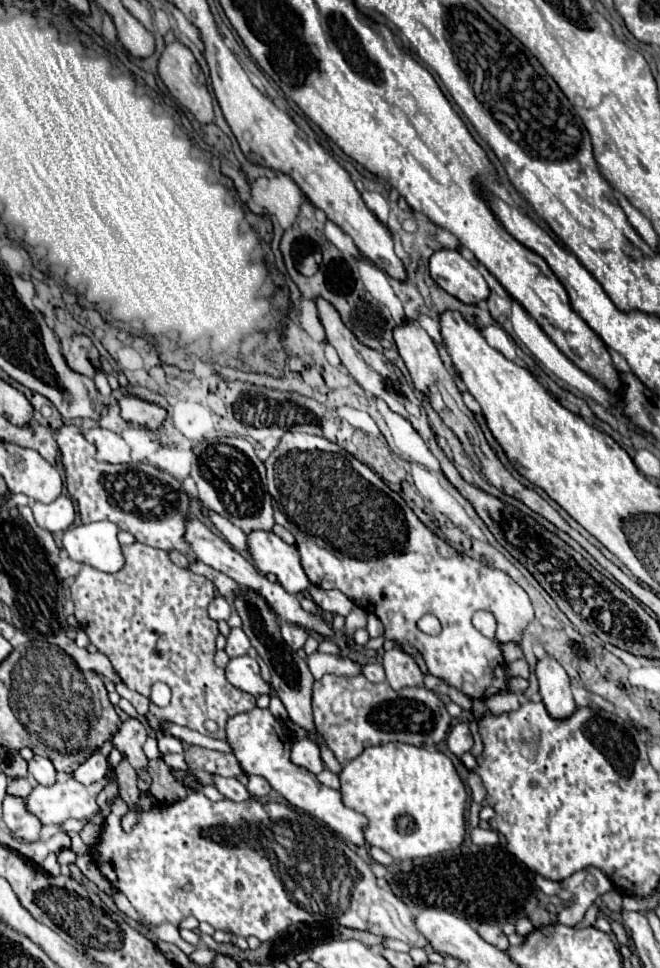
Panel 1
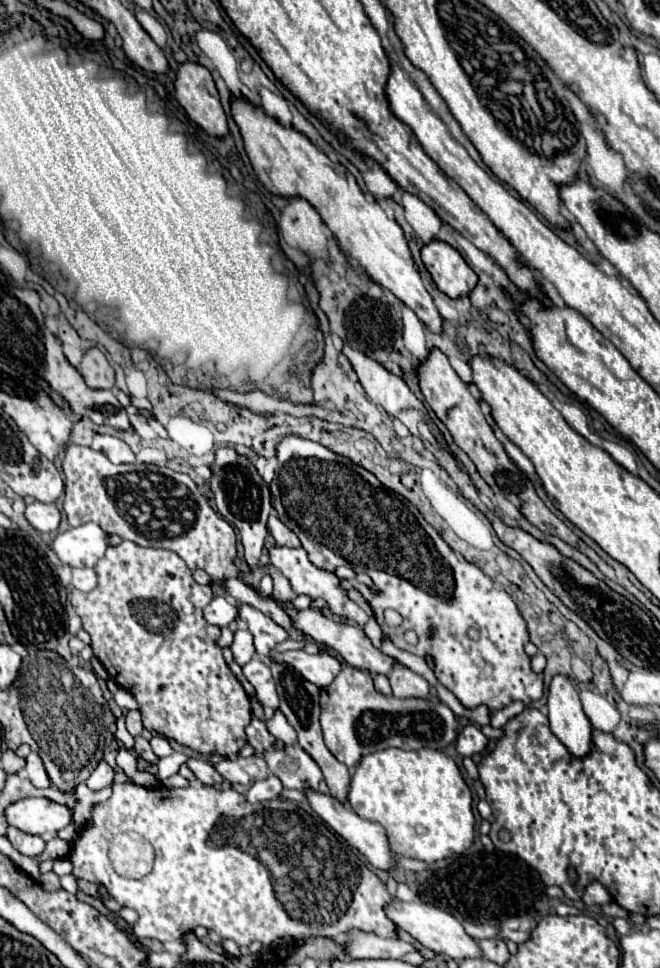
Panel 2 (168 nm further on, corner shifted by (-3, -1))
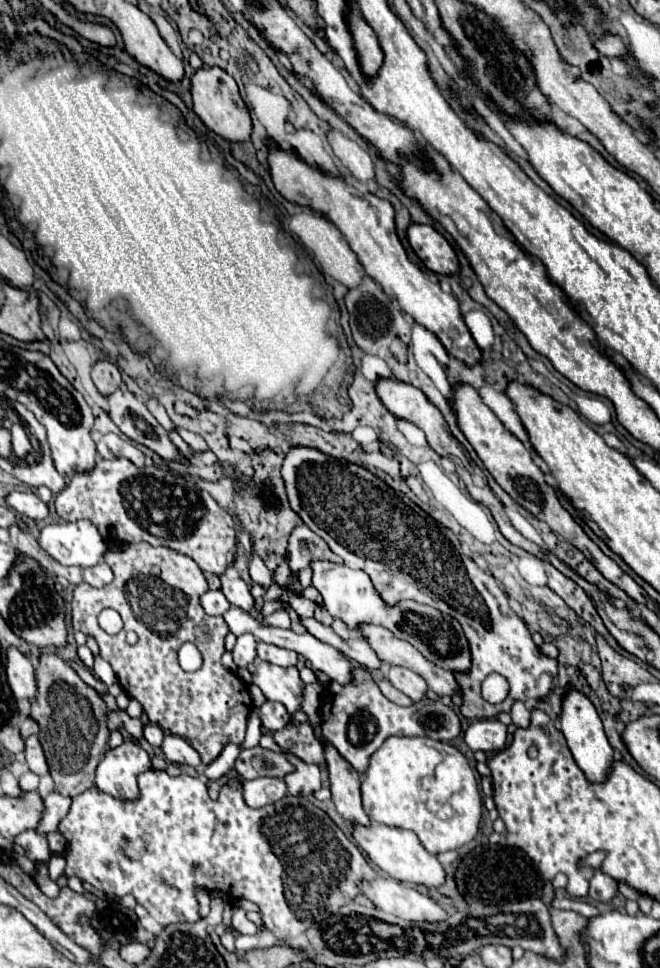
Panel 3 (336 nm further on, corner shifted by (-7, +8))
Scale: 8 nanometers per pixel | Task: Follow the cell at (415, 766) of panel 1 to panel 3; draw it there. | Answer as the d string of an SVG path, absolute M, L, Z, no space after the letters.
M389 736L385 744L371 754L369 768L361 782L363 808L371 822L397 826L411 830L419 836L423 848L431 854L457 850L471 842L479 832L481 820L481 796L477 790L477 780L467 758L447 742L435 742L431 738L407 738Z

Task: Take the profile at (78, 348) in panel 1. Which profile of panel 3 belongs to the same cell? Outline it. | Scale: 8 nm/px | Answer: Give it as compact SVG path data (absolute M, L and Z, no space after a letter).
M99 360L99 362L95 362L95 366L93 366L93 370L91 370L91 378L93 378L97 390L99 390L103 396L111 394L111 392L117 390L119 384L121 384L121 372L119 372L119 368L117 368L113 362L109 362L109 360Z

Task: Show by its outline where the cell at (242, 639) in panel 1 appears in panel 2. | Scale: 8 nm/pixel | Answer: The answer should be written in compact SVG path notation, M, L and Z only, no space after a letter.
M237 631L235 633L235 641L231 645L233 651L233 659L237 665L245 665L253 659L255 655L255 647L253 647L253 635L249 631Z

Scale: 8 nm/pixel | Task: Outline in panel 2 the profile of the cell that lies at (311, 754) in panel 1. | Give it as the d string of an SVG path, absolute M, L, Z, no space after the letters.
M287 745L279 751L265 751L263 759L285 789L317 789L323 779L319 765L299 745Z

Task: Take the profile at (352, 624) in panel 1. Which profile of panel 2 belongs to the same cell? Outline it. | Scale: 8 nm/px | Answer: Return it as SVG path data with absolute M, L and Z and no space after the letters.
M275 547L275 549L271 549L269 559L271 559L271 563L273 563L277 569L283 571L283 575L289 579L289 583L291 583L291 587L293 587L293 591L295 591L297 595L321 597L321 599L327 601L327 607L331 609L331 613L346 618L341 621L342 623L353 622L357 623L359 627L365 627L365 623L367 623L369 617L367 617L365 611L363 611L357 603L353 603L353 601L347 597L347 593L341 589L341 585L339 585L341 579L339 579L335 573L331 573L331 571L325 571L325 569L315 567L315 565L309 561L309 557L307 557L307 553L305 553L303 547L299 547L299 549Z

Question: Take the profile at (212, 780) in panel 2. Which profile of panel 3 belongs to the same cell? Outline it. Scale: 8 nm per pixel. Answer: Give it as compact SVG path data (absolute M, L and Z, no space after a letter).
M167 734L165 740L163 740L163 746L161 746L165 758L169 762L175 762L175 764L189 764L193 768L201 766L201 758L199 758L199 752L181 736L173 736L173 734Z

